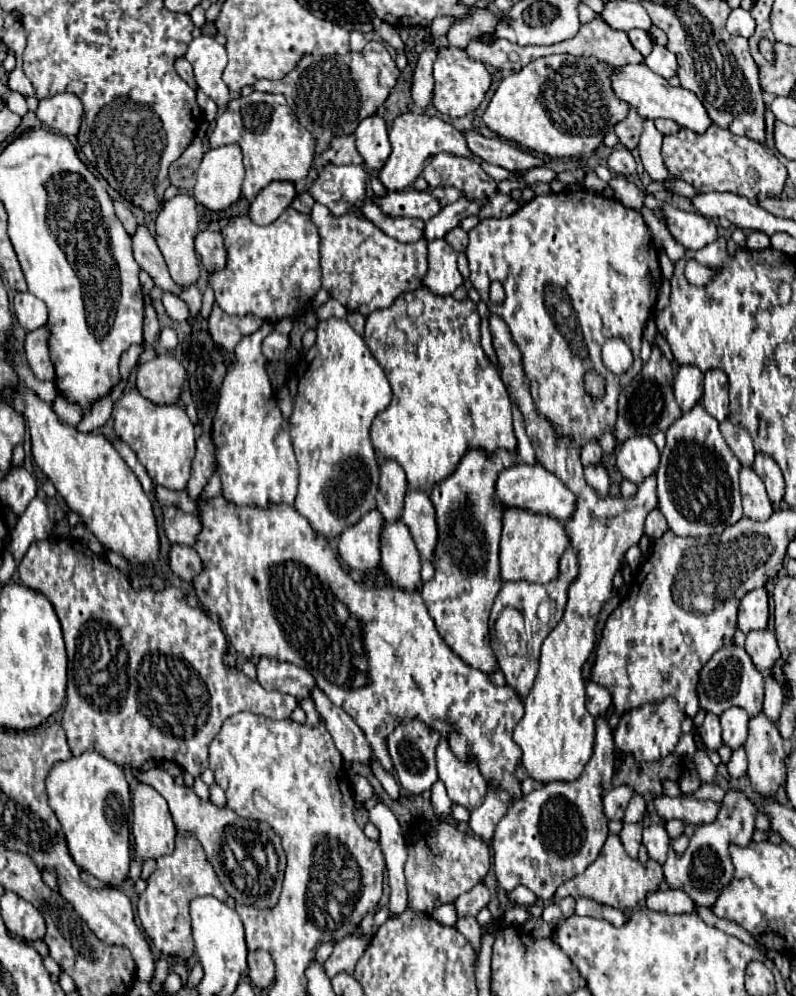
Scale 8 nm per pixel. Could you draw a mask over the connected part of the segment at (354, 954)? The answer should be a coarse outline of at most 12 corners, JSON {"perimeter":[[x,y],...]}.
{"perimeter":[[359,935],[337,941],[323,963],[329,979],[351,975],[367,941]]}

